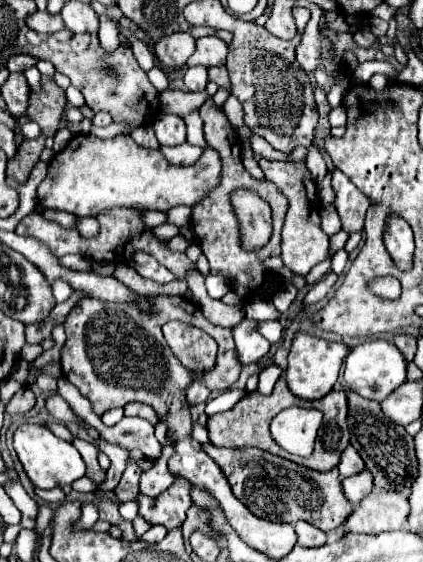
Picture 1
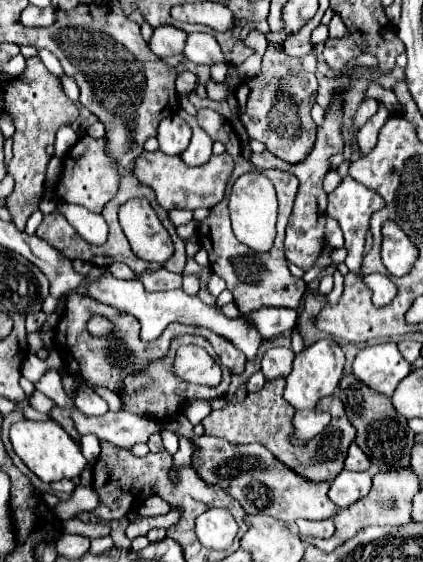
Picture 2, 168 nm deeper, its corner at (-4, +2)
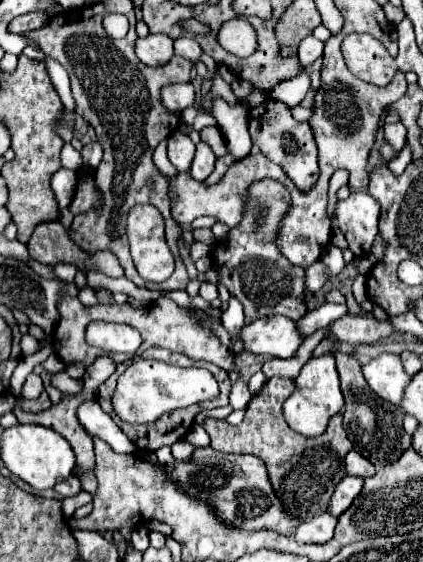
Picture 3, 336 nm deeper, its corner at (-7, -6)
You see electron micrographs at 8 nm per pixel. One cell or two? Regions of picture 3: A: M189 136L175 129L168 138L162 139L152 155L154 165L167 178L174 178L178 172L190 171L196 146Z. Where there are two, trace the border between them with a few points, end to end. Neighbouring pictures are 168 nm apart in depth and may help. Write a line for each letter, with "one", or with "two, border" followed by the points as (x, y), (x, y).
A: two, border (168, 138), (166, 155), (177, 172)

